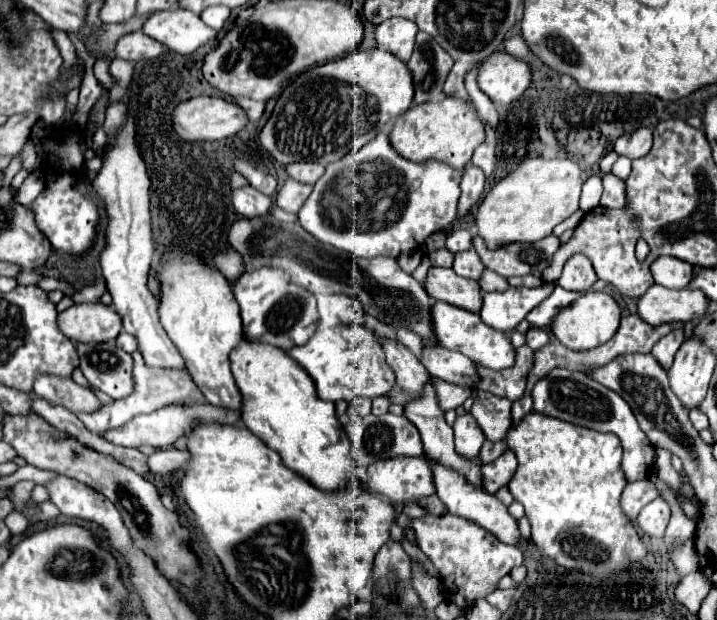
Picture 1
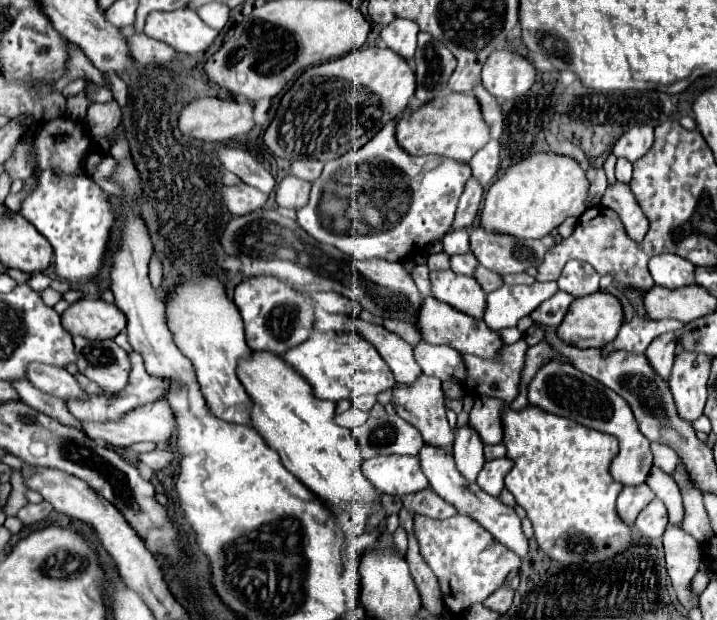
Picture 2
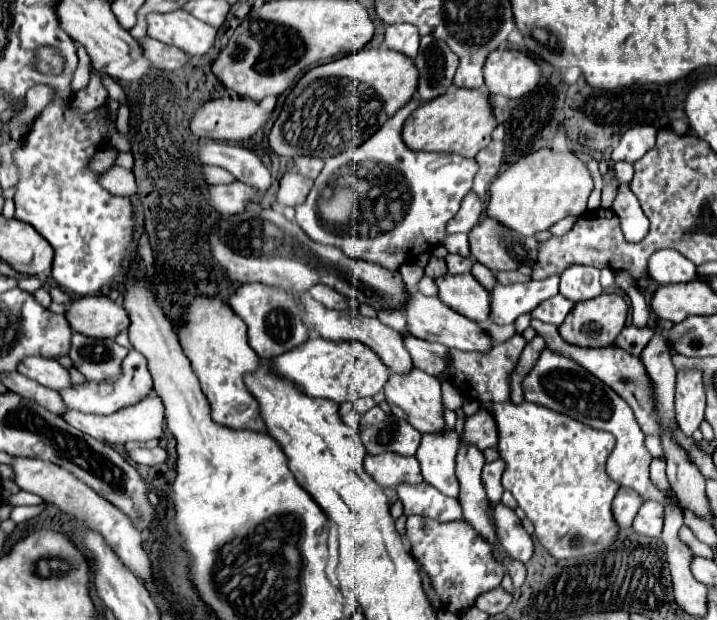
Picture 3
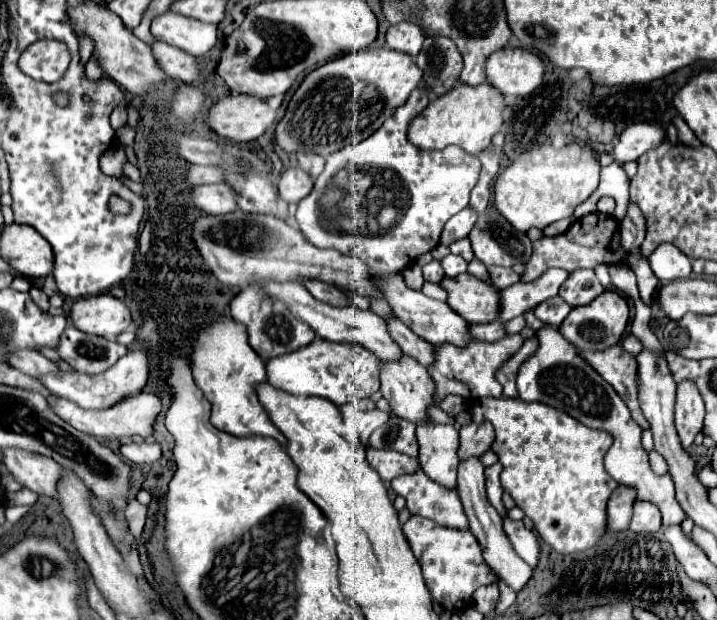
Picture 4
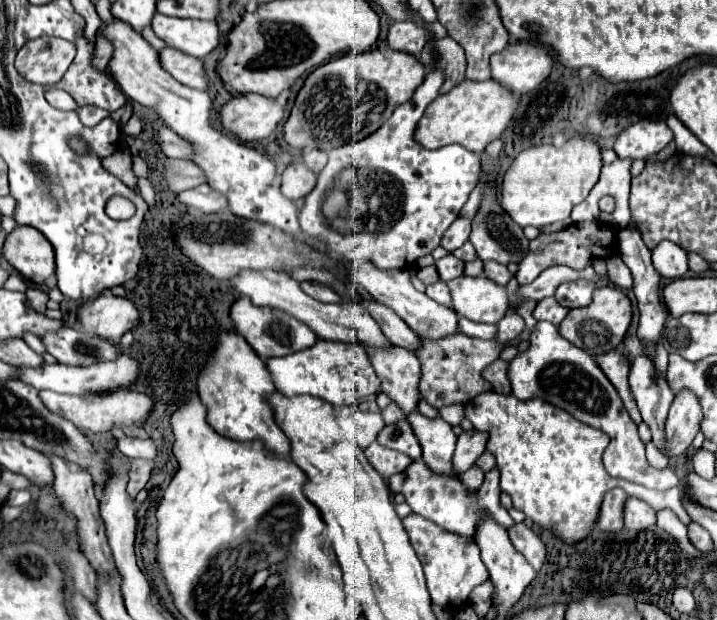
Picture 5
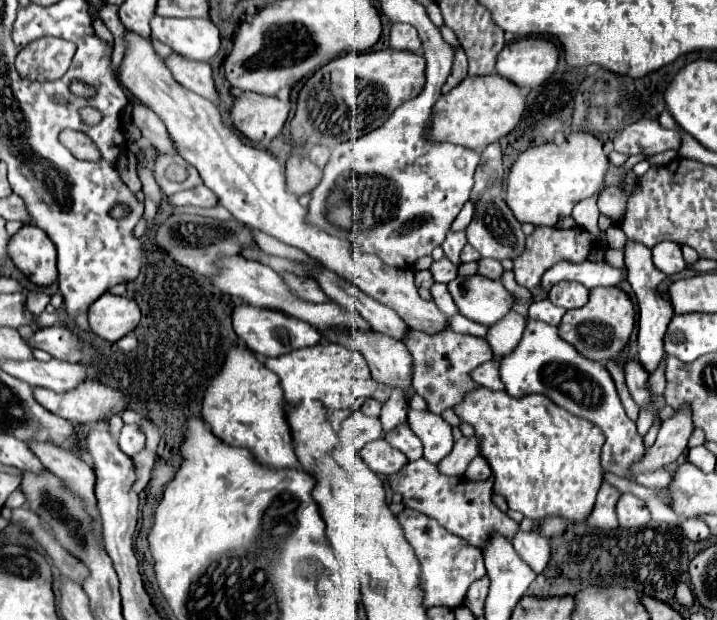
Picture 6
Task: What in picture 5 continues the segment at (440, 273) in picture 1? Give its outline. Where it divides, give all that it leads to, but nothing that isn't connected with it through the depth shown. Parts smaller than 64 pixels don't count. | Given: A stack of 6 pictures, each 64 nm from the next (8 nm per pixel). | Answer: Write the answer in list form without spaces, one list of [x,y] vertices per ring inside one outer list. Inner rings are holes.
[[[460,276],[448,282],[454,310],[472,320],[496,324],[508,312],[504,286],[484,276]]]

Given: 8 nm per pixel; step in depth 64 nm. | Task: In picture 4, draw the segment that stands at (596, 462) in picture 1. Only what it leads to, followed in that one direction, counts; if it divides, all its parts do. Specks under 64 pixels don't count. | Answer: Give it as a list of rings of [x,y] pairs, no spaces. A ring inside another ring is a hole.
[[[480,398],[476,400],[472,406],[468,406],[468,414],[472,418],[472,422],[476,424],[484,424],[484,422],[490,422],[494,426],[494,432],[496,432],[496,438],[492,442],[492,450],[496,452],[496,456],[500,458],[500,464],[504,466],[502,474],[500,474],[500,480],[502,480],[502,488],[514,498],[516,506],[534,522],[534,528],[540,532],[540,536],[558,552],[566,552],[566,554],[572,554],[572,552],[582,552],[586,548],[592,548],[596,540],[600,540],[600,536],[604,534],[604,526],[606,526],[606,502],[612,494],[612,490],[618,488],[618,482],[612,480],[604,468],[604,454],[608,452],[608,446],[612,444],[612,436],[608,436],[606,432],[600,432],[600,430],[592,430],[580,422],[576,422],[572,416],[568,416],[566,412],[562,410],[556,410],[548,404],[542,404],[542,402],[520,402],[520,398]]]

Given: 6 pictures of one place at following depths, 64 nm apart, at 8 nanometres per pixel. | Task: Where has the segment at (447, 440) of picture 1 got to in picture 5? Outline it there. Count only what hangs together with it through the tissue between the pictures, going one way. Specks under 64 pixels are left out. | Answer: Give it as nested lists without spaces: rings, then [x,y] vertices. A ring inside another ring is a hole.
[[[360,344],[370,358],[376,376],[382,382],[382,392],[386,392],[402,410],[410,414],[416,410],[420,400],[418,394],[418,380],[420,380],[420,362],[414,352],[402,346],[388,346],[388,348],[372,348]]]

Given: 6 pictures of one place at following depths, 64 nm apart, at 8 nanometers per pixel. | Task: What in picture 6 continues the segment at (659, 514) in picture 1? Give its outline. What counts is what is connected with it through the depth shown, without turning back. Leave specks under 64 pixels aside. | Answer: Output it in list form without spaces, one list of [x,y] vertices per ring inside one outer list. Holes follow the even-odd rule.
[[[622,494],[618,504],[616,504],[616,514],[618,514],[618,524],[622,528],[632,528],[632,526],[642,526],[650,520],[650,512],[646,504],[636,498],[634,494]]]

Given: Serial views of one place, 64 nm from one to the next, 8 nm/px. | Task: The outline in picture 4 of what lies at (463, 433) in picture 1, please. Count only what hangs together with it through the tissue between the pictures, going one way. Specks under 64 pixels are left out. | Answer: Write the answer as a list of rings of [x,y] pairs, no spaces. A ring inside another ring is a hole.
[[[470,458],[468,462],[462,462],[458,466],[458,492],[470,520],[470,532],[476,536],[478,544],[482,546],[486,564],[492,568],[492,572],[500,582],[506,582],[514,592],[520,592],[526,586],[526,582],[532,578],[532,568],[512,550],[512,544],[504,534],[502,518],[496,514],[496,510],[492,510],[492,506],[488,506],[488,500],[484,498],[484,466],[480,464],[478,458]]]

